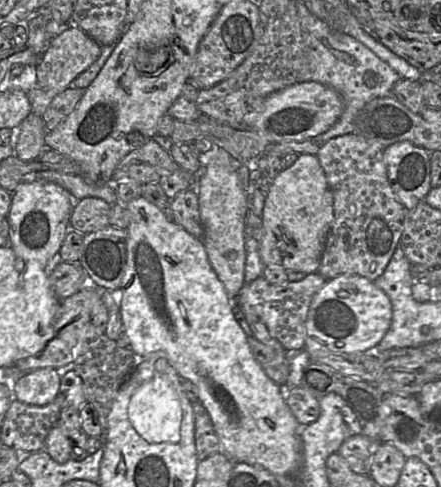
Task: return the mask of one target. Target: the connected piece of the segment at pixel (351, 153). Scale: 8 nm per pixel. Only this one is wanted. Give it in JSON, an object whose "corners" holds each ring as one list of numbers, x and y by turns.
{"corners":[[351,133,323,143,317,157,333,195,334,211,318,273,327,281,339,275,359,275,374,281,400,246,406,211,388,181,383,150]]}

